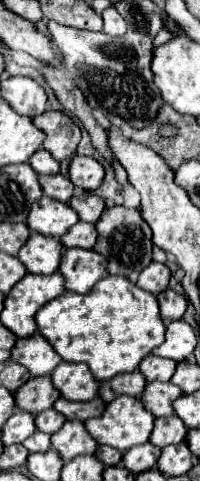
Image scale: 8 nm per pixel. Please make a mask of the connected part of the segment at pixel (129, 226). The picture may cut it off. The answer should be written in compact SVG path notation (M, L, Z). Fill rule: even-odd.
M122 205L104 209L100 221L96 223L98 229L98 241L94 245L94 251L104 255L108 261L108 273L112 275L124 275L128 279L136 279L138 273L152 263L152 231L148 223L140 217L138 209L128 209Z

